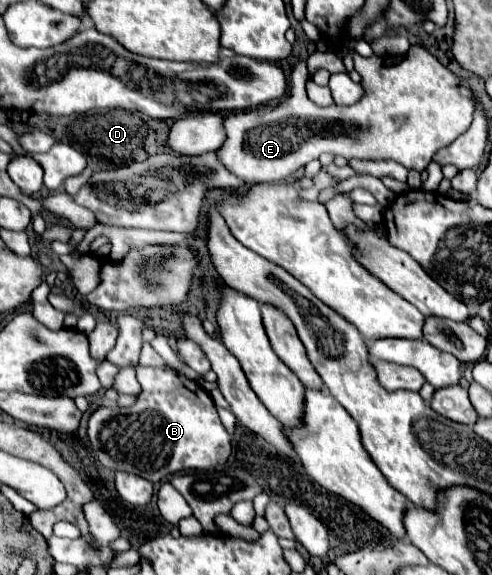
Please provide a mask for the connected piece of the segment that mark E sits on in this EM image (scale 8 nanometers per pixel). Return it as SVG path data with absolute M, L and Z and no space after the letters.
M411 46L411 50L405 56L399 58L363 58L357 52L353 52L355 70L361 74L361 84L365 86L365 96L353 104L353 106L329 106L319 108L315 106L305 92L303 78L295 76L295 70L305 70L305 62L297 62L291 78L289 78L289 96L285 102L269 104L259 110L249 112L237 112L229 114L223 120L225 128L225 142L217 150L219 162L237 178L241 178L245 184L257 184L257 182L279 182L289 176L293 176L295 170L303 168L311 160L319 158L323 152L333 152L337 156L345 158L391 158L399 164L403 164L407 170L423 170L433 154L453 143L471 125L475 110L474 96L464 83L451 74L433 54L429 54L423 46Z

